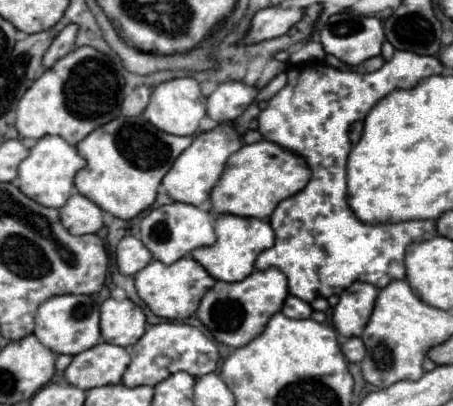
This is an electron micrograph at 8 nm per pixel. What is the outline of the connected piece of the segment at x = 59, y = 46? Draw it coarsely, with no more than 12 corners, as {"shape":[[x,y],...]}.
{"shape":[[76,24],[64,26],[44,54],[44,68],[74,50]]}

